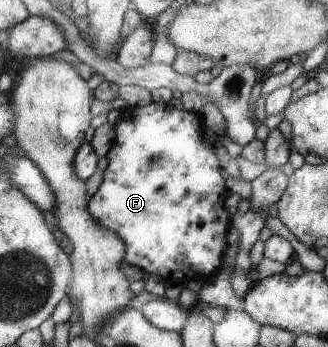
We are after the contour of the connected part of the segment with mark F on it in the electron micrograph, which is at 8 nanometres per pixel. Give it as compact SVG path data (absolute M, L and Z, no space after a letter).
M153 102L145 107L121 110L114 129L115 144L107 155L109 164L103 182L89 201L94 221L116 231L126 243L124 262L143 273L162 277L162 280L170 279L176 273L186 276L189 271L197 275L199 281L207 280L221 272L229 249L226 235L232 227L232 217L224 209L224 201L230 192L222 177L216 143L208 143L204 130L199 113L172 109L164 103Z

